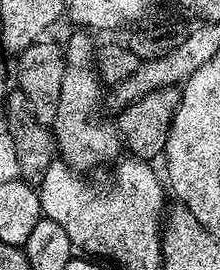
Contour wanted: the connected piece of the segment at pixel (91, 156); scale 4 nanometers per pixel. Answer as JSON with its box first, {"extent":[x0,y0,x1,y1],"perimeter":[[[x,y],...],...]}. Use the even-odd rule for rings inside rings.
{"extent":[51,29,123,173],"perimeter":[[[77,29],[72,33],[74,35],[63,43],[63,86],[59,92],[59,113],[51,125],[51,130],[60,162],[78,173],[90,173],[89,171],[103,166],[104,163],[116,164],[122,154],[123,144],[116,126],[112,122],[105,123],[104,117],[97,112],[97,106],[101,103],[103,80],[97,72],[98,48],[93,47],[94,36],[85,29]]]}

